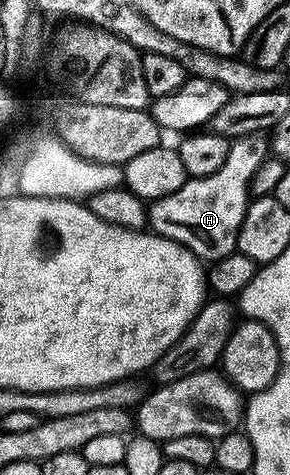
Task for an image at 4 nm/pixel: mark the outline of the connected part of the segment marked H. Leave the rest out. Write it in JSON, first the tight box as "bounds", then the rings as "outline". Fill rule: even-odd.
{"bounds":[146,139,265,264],"outline":[[[234,139],[225,164],[221,164],[213,176],[188,178],[177,192],[156,198],[146,207],[146,221],[150,229],[181,244],[207,264],[220,262],[225,256],[236,253],[241,220],[249,201],[249,181],[264,161],[265,155],[259,151],[255,140]]]}

